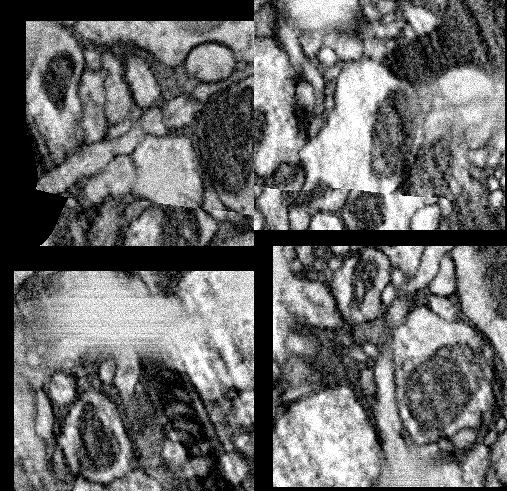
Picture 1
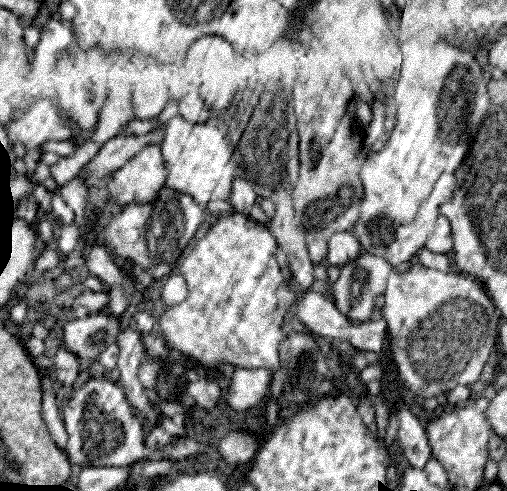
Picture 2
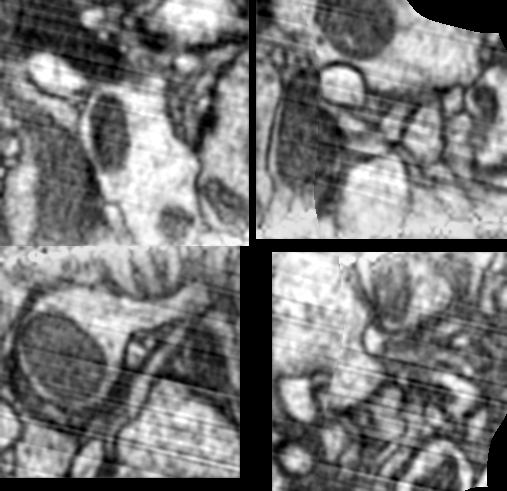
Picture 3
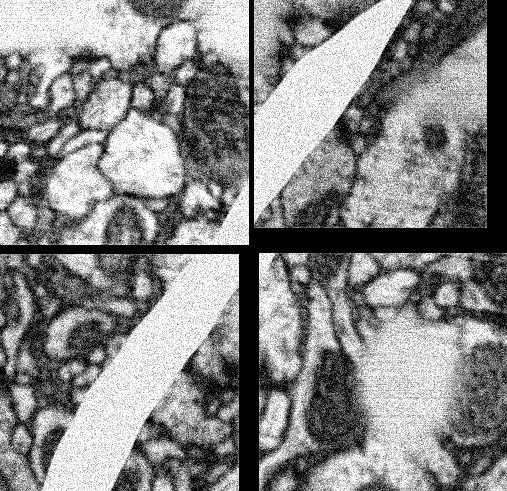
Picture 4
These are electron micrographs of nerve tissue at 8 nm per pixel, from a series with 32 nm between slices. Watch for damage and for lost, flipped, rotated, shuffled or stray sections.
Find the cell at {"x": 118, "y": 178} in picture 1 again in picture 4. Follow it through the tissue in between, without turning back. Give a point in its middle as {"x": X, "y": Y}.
{"x": 74, "y": 184}

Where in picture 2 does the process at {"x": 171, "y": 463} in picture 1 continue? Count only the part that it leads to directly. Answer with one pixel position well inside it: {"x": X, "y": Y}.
{"x": 176, "y": 432}

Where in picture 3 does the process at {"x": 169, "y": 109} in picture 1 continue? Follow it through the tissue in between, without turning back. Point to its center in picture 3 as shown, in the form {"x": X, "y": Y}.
{"x": 350, "y": 126}

